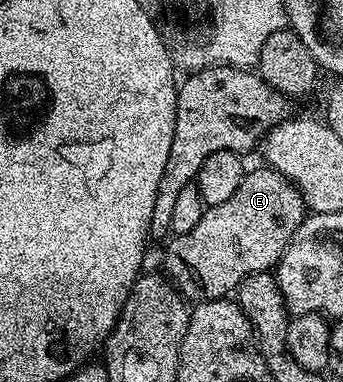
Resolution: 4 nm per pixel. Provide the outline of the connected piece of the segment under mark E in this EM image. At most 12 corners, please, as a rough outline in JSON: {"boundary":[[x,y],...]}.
{"boundary":[[250,169],[166,241],[188,302],[274,269],[304,215],[285,174]]}

